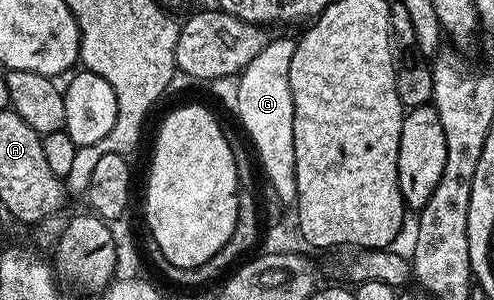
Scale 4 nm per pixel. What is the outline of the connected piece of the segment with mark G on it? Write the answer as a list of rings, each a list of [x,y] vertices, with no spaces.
[[[272,37],[269,44],[262,49],[258,57],[250,61],[238,75],[238,111],[235,118],[240,120],[246,134],[252,138],[256,146],[256,155],[264,166],[264,175],[268,178],[270,186],[276,190],[276,195],[282,202],[288,205],[296,202],[296,181],[295,181],[295,149],[294,149],[294,101],[290,89],[290,61],[294,57],[296,39],[278,39]]]

